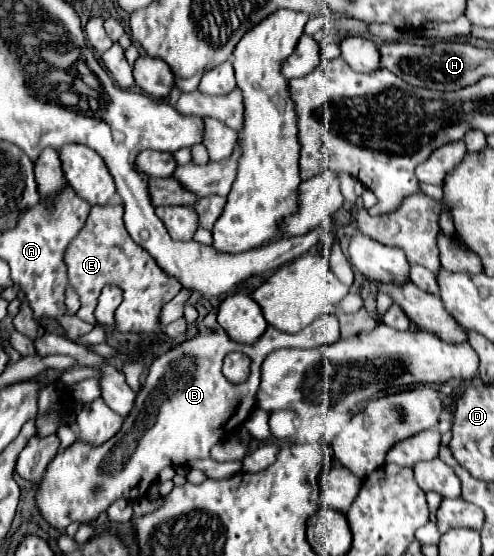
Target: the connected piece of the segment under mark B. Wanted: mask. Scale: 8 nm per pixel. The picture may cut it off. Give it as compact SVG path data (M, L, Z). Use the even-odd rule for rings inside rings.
M335 315L317 317L297 335L267 327L261 339L253 345L233 343L223 329L201 329L197 337L173 347L151 363L145 385L135 399L133 411L123 421L121 433L99 447L89 447L75 441L71 447L57 453L57 457L49 463L35 495L35 505L41 517L53 529L65 531L65 527L71 523L95 521L99 513L103 513L115 499L123 497L135 501L145 497L163 467L179 467L189 459L209 457L211 447L223 435L227 419L235 413L235 407L241 401L245 411L251 411L255 393L259 389L261 363L271 351L317 349L335 343L337 337L339 321ZM231 351L241 351L251 359L251 373L245 383L231 383L221 371L221 361ZM153 395L159 395L157 405L153 405Z

